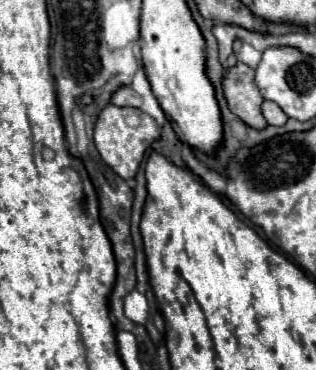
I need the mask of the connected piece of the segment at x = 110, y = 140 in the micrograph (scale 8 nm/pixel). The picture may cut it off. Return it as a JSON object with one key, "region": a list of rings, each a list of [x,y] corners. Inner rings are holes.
{"region":[[[107,104],[107,108],[103,108],[103,112],[99,114],[99,118],[95,122],[95,134],[93,134],[93,140],[95,140],[95,146],[101,154],[101,158],[123,180],[129,180],[137,174],[137,168],[143,160],[147,146],[157,138],[159,138],[159,128],[149,114],[145,114],[141,108],[137,108],[137,110],[135,108],[119,108],[113,104]],[[131,112],[137,112],[137,126],[127,124],[127,116]]]}

